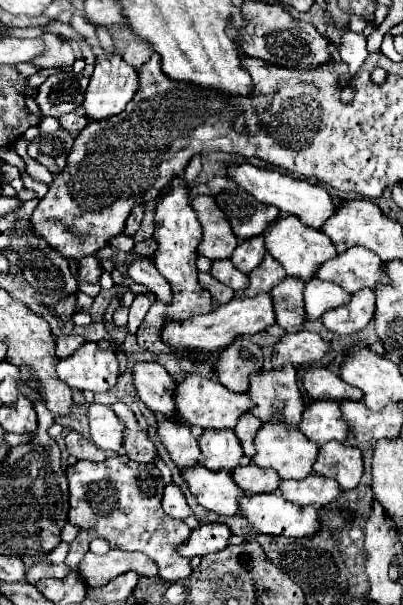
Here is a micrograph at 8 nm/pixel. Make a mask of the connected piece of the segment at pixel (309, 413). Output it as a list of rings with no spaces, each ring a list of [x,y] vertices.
[[[315,400],[307,404],[299,430],[315,444],[323,446],[331,440],[345,442],[349,426],[341,416],[339,404],[333,400]]]

